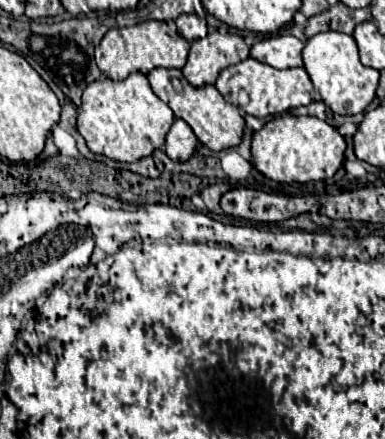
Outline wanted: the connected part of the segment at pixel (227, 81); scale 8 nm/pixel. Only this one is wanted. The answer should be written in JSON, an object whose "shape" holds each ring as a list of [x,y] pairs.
{"shape":[[[253,57],[237,63],[237,65],[231,65],[227,67],[225,71],[221,71],[215,87],[219,89],[219,93],[229,101],[233,103],[235,107],[239,107],[237,103],[237,95],[241,89],[247,91],[249,95],[249,105],[241,107],[243,113],[247,115],[253,115],[253,117],[267,117],[267,115],[275,115],[275,113],[283,113],[283,111],[289,111],[293,107],[301,107],[301,105],[309,105],[311,101],[315,101],[315,89],[313,89],[313,83],[307,75],[307,71],[303,67],[297,67],[297,69],[275,69],[271,65],[265,65]]]}

